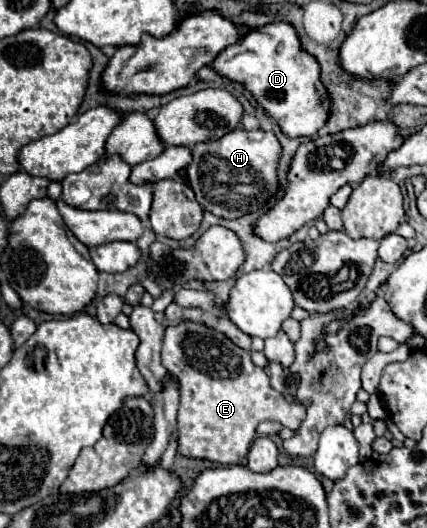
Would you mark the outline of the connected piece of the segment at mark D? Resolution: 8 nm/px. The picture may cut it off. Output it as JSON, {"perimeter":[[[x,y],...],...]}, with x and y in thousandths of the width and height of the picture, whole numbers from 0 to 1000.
{"perimeter":[[[646,42],[646,45],[623,45],[614,53],[595,53],[585,57],[571,72],[562,72],[548,87],[534,87],[529,95],[520,95],[520,102],[511,102],[511,110],[496,117],[496,129],[548,155],[571,159],[571,167],[595,182],[595,189],[614,201],[614,208],[642,223],[656,239],[656,246],[674,258],[674,261],[703,261],[703,258],[735,258],[763,231],[768,220],[768,193],[749,189],[749,178],[740,170],[740,163],[749,159],[749,125],[740,117],[735,106],[726,106],[721,98],[707,95],[703,76],[693,57],[670,45],[670,42]]]}

